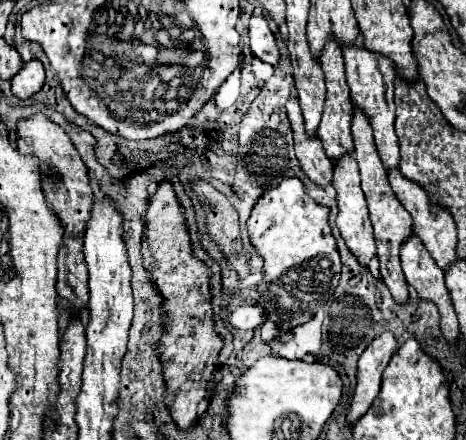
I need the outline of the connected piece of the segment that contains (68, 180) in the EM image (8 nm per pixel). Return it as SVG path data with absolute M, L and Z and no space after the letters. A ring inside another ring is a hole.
M42 112L32 114L30 118L22 118L16 124L16 146L22 154L36 154L40 158L42 170L42 188L48 204L58 214L64 236L62 248L58 252L58 296L62 298L62 306L68 306L70 312L80 312L88 304L88 268L84 264L84 224L88 222L88 212L92 206L92 188L88 182L88 168L84 166L80 154L76 152L70 136L62 126L54 124Z

